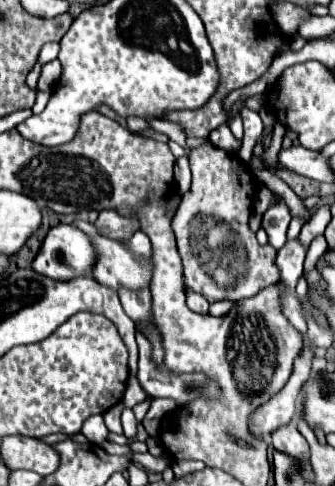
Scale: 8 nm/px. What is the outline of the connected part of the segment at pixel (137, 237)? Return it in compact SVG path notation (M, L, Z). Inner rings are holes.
M75 219L73 225L79 227L85 235L91 235L91 243L95 243L95 251L99 251L99 259L95 259L95 267L93 267L93 277L99 283L103 283L107 287L113 287L113 289L119 289L123 285L127 289L137 291L151 281L153 259L151 259L151 243L149 243L145 233L135 233L129 243L117 243L117 241L111 241L111 239L99 235L95 225L89 223L87 219ZM135 255L143 257L143 261L139 261Z

